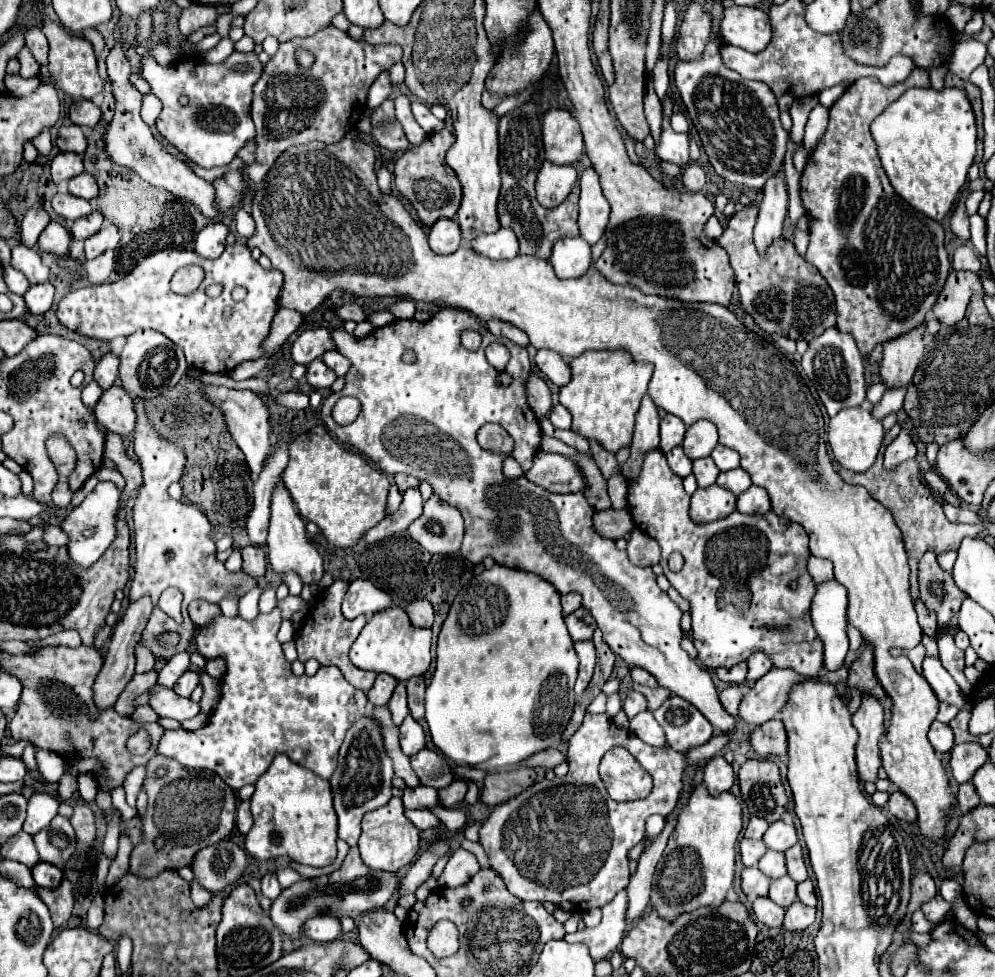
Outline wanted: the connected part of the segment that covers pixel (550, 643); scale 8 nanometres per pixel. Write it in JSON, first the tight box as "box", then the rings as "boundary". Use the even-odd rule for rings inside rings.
{"box":[426,564,578,770],"boundary":[[[494,564],[492,568],[480,572],[466,588],[458,592],[454,598],[448,618],[442,624],[440,636],[438,636],[438,648],[436,648],[436,672],[432,676],[430,686],[426,688],[426,722],[428,730],[432,736],[432,742],[438,746],[442,754],[446,754],[450,760],[454,760],[460,766],[474,766],[482,770],[496,770],[500,766],[516,766],[524,758],[544,750],[544,748],[556,748],[560,744],[560,736],[570,722],[572,708],[576,704],[575,693],[572,692],[576,682],[576,672],[578,672],[578,656],[574,652],[574,642],[566,630],[566,622],[562,616],[562,604],[560,604],[560,594],[552,590],[550,582],[544,582],[544,578],[528,574],[524,570],[508,568],[502,564]]]}

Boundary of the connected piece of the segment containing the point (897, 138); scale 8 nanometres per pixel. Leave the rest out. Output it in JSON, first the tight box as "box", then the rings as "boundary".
{"box":[870,88,976,220],"boundary":[[[910,88],[870,126],[876,150],[894,190],[918,212],[942,220],[966,182],[976,154],[976,124],[962,88]]]}

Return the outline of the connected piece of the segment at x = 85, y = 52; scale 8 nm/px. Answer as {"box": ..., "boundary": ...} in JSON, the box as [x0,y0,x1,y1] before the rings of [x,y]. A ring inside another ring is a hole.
{"box":[42,20,104,100],"boundary":[[[46,20],[42,26],[42,32],[46,34],[48,44],[50,44],[48,72],[50,72],[50,80],[56,84],[56,88],[60,88],[62,92],[66,92],[72,98],[84,98],[84,100],[90,100],[92,96],[100,94],[104,88],[104,80],[98,74],[96,54],[94,54],[92,44],[80,36],[70,34],[56,20]]]}

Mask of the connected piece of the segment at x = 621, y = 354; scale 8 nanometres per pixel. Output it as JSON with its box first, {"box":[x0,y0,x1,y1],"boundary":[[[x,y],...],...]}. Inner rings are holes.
{"box":[560,350,654,452],"boundary":[[[604,350],[584,352],[570,362],[570,368],[572,380],[560,390],[560,404],[566,406],[574,418],[572,430],[586,438],[596,438],[610,452],[630,444],[634,416],[648,390],[654,366],[650,362],[636,362],[632,354],[626,354],[624,350]]]}

